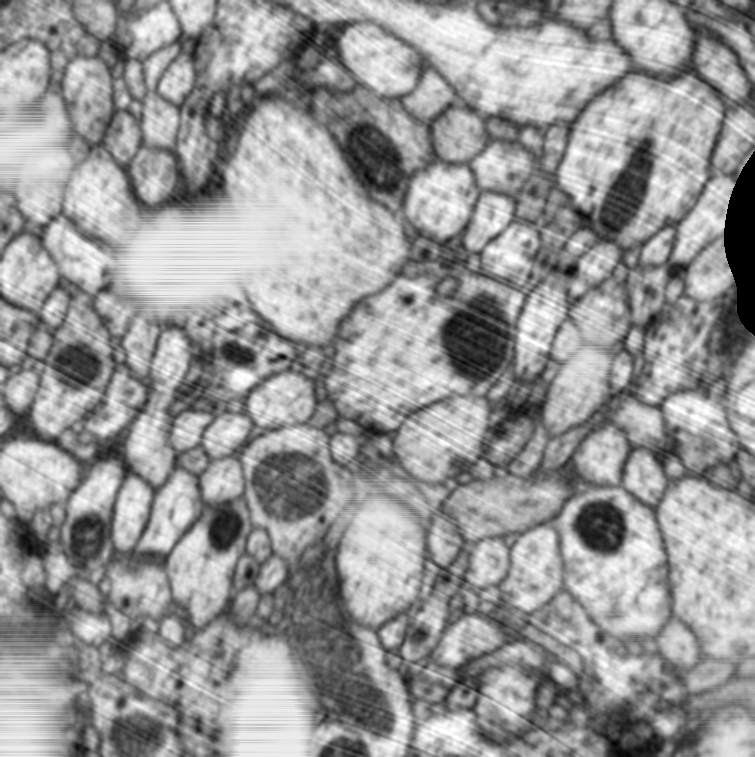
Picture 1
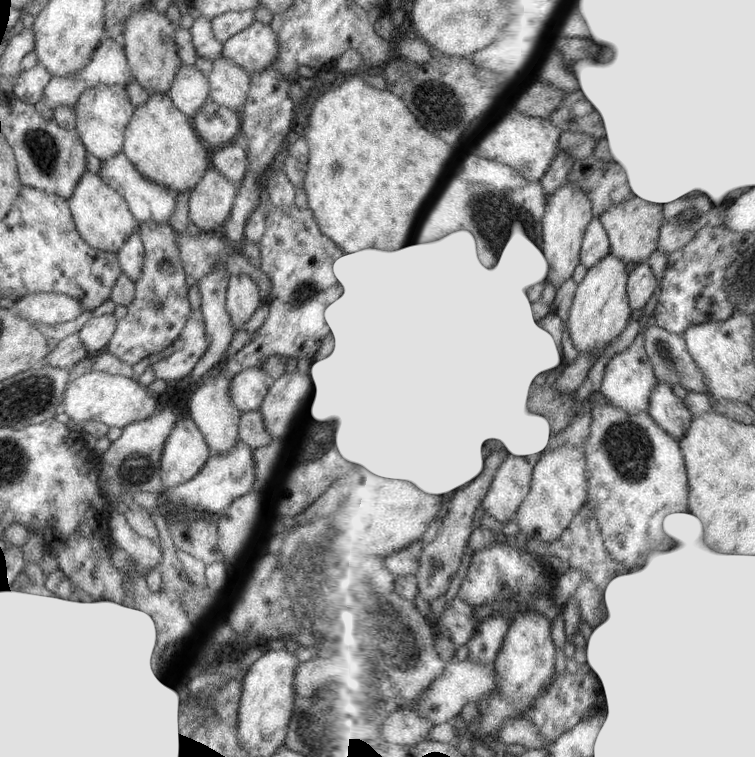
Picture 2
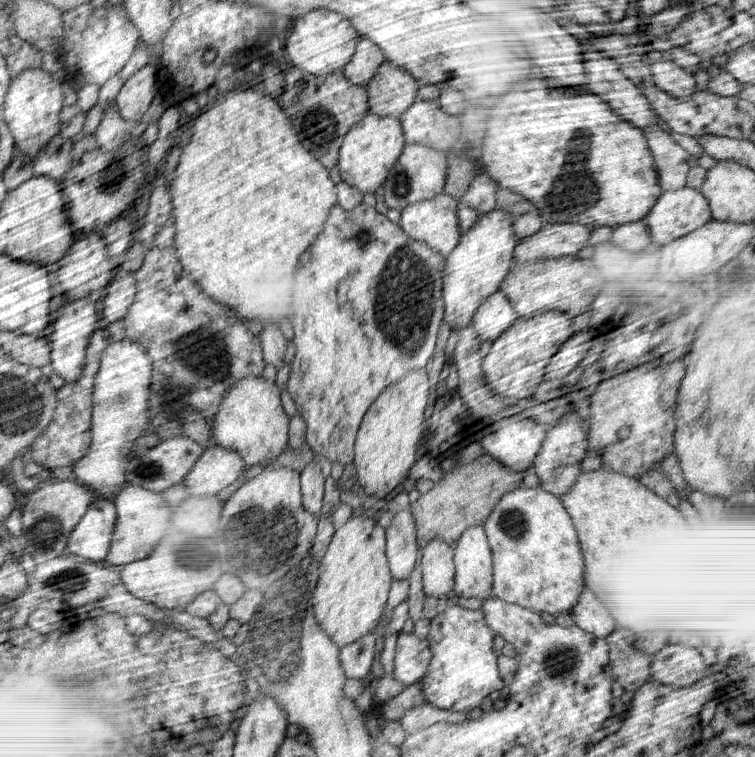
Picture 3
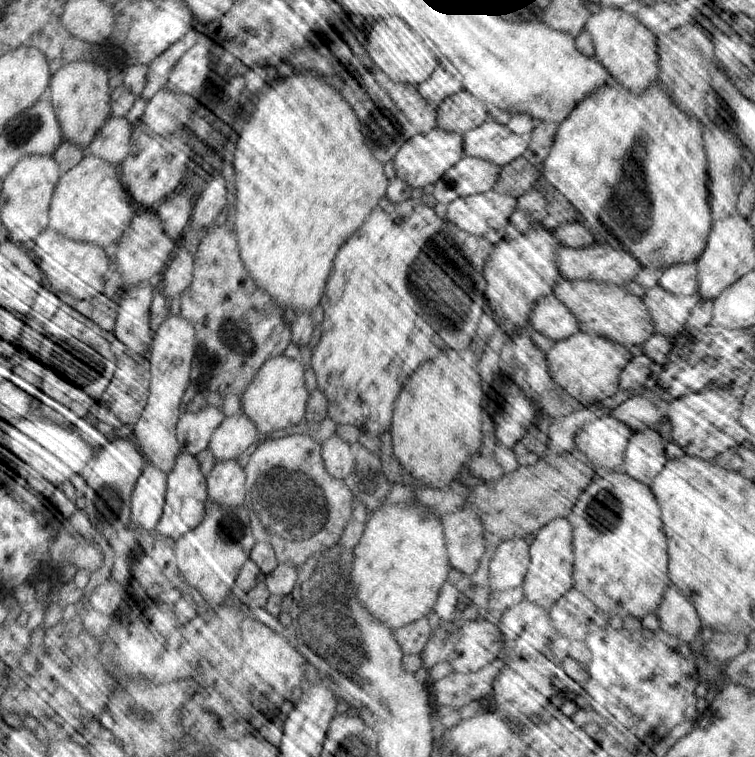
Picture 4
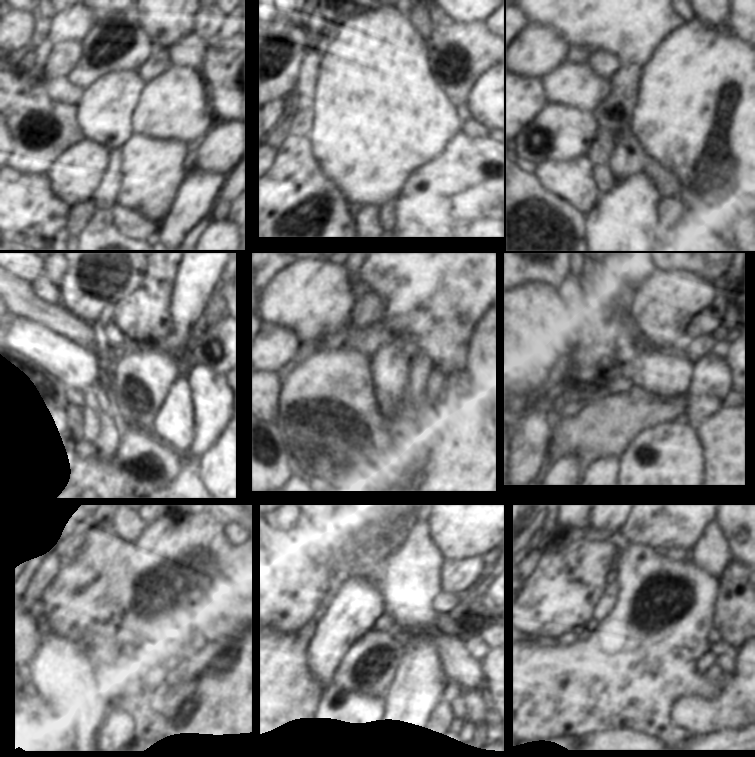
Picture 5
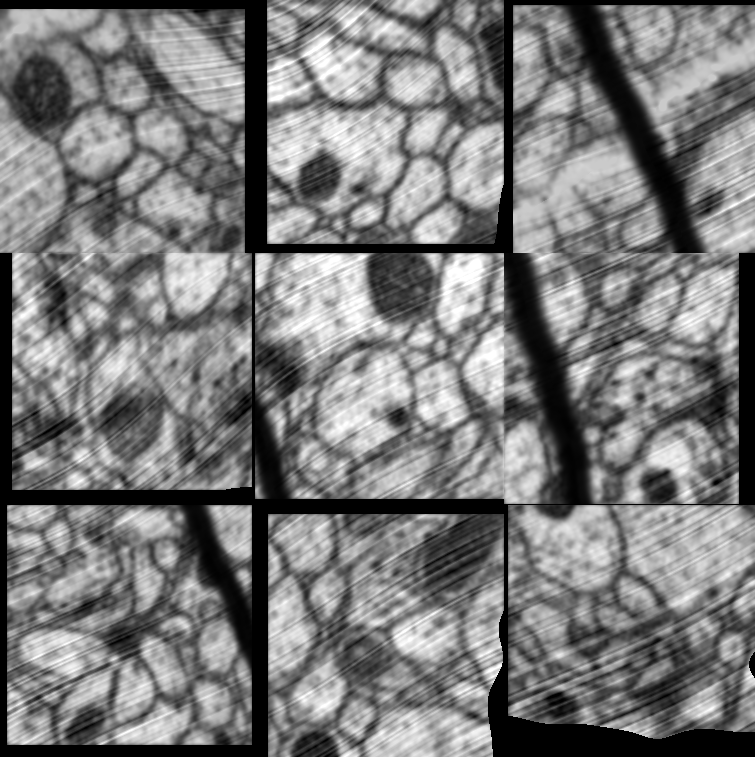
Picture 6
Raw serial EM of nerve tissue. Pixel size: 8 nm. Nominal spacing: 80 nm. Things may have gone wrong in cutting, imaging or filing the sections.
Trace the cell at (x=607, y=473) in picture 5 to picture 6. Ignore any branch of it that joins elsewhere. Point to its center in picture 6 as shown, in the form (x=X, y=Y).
(x=708, y=292)

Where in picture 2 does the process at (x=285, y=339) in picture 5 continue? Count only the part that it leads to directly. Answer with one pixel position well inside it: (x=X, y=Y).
(x=286, y=402)

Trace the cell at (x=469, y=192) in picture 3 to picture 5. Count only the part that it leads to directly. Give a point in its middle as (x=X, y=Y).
(x=629, y=157)

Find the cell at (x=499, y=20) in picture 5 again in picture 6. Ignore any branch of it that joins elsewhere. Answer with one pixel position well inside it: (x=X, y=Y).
(x=107, y=40)

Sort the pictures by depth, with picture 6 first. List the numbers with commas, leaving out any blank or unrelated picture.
6, 2, 1, 4, 3, 5

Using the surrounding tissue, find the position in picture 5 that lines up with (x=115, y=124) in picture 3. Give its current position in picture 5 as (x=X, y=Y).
(x=271, y=15)

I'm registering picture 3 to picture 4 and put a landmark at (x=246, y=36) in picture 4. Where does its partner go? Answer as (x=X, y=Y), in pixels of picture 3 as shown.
(x=184, y=68)

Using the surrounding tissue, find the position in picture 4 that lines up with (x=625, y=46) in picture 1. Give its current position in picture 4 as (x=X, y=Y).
(x=605, y=69)

